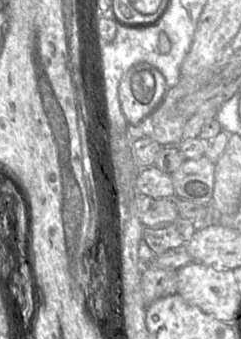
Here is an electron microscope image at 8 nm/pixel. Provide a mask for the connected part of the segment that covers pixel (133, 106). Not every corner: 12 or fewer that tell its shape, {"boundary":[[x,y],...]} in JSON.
{"boundary":[[139,63],[122,77],[118,97],[129,124],[163,101],[165,77]]}

